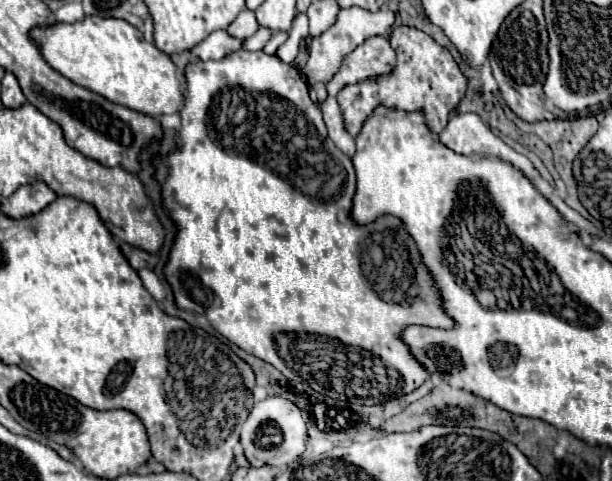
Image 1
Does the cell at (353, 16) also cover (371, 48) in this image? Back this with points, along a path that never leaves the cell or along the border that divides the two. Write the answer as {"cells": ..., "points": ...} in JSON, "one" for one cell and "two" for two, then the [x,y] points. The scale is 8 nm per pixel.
{"cells":"two","points":[[326,84],[338,73],[344,57],[355,51],[356,47],[362,45],[366,39],[383,37],[389,40]]}

